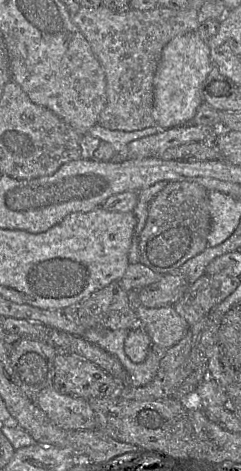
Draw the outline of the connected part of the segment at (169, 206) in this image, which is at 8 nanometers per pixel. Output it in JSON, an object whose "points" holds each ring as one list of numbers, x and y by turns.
{"points":[[166,182,165,187,149,204,147,220,140,233,139,263,161,275,173,273,187,260,209,247,207,238,210,229,211,215,208,191,203,186,194,182]]}

